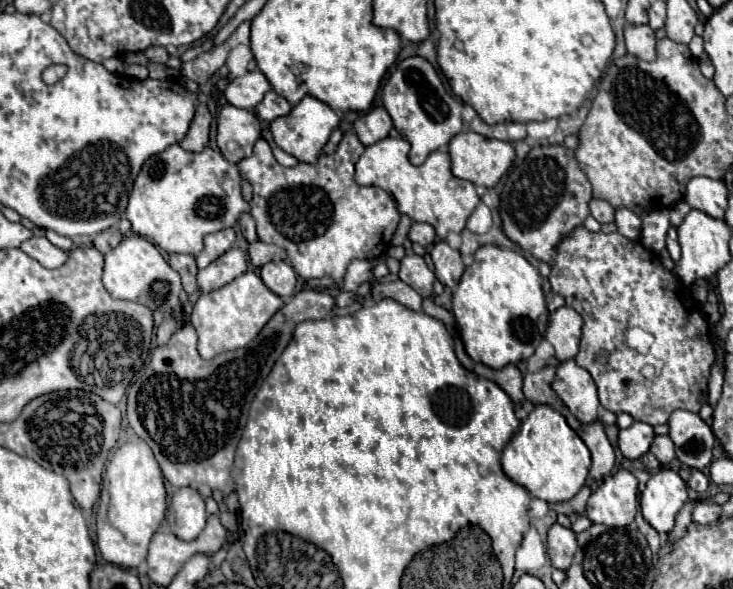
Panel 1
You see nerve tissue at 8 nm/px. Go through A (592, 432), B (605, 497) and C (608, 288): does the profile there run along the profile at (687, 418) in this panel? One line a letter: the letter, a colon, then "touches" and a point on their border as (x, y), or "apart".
A: apart
B: apart
C: touches (681, 409)

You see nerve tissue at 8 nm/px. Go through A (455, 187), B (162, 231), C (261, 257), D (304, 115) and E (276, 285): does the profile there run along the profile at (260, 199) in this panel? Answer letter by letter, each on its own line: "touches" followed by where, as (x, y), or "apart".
A: touches (384, 190)
B: touches (238, 170)
C: touches (277, 245)
D: touches (309, 162)
E: touches (294, 269)

